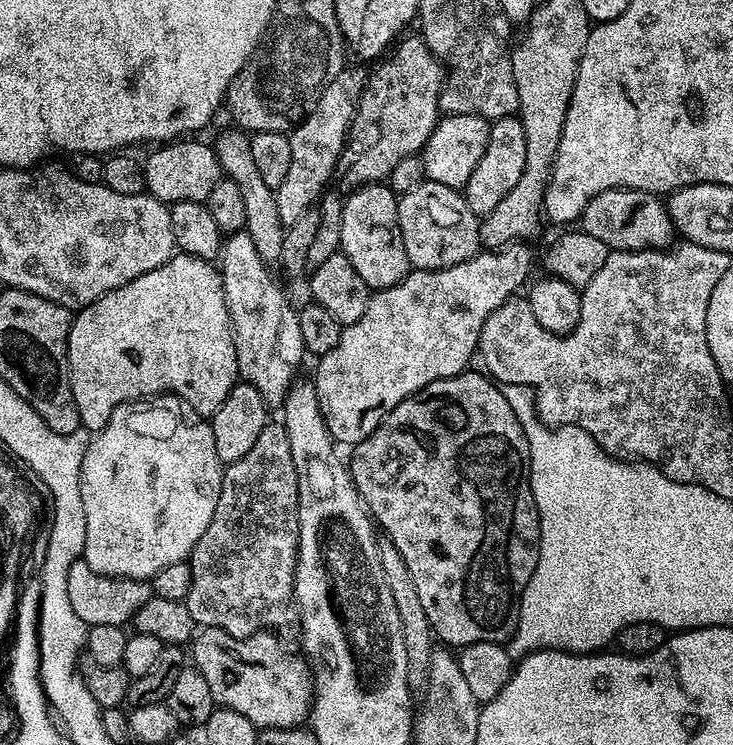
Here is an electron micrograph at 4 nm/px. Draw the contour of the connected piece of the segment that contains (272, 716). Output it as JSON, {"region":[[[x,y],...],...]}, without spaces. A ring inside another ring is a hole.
{"region":[[[200,628],[191,641],[191,663],[206,678],[210,685],[210,694],[219,707],[238,710],[238,714],[250,718],[257,729],[261,728],[298,728],[309,719],[310,705],[314,695],[314,680],[310,675],[310,664],[303,655],[291,656],[275,640],[275,635],[261,630],[255,636],[238,638],[226,634],[226,630],[217,628]]]}

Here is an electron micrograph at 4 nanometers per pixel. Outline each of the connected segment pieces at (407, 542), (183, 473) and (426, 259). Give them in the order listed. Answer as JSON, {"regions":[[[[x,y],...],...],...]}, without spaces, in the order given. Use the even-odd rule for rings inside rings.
{"regions":[[[[465,370],[456,376],[430,382],[410,398],[398,402],[398,406],[390,410],[386,419],[363,442],[351,449],[352,464],[350,460],[352,481],[360,499],[368,509],[368,515],[378,525],[379,531],[394,545],[398,554],[402,554],[402,562],[406,562],[410,578],[414,578],[418,599],[422,601],[422,610],[426,610],[426,618],[430,622],[435,639],[453,644],[448,646],[456,650],[463,650],[478,642],[504,644],[514,634],[520,599],[534,574],[534,566],[540,553],[540,519],[532,497],[532,483],[528,481],[530,450],[526,434],[510,402],[506,402],[503,391],[487,375],[472,371]]],[[[119,404],[108,425],[88,441],[80,478],[86,520],[82,558],[90,570],[103,576],[151,581],[158,570],[187,561],[198,538],[206,534],[218,506],[224,468],[214,450],[214,434],[208,422],[193,422],[189,428],[176,430],[172,454],[178,450],[174,456],[178,460],[172,460],[170,468],[140,470],[134,464],[128,466],[124,436],[120,434],[132,418],[130,405]]],[[[428,180],[397,199],[398,226],[406,246],[406,258],[413,269],[433,272],[458,262],[466,262],[481,251],[480,220],[466,206],[466,198],[457,189]]]]}

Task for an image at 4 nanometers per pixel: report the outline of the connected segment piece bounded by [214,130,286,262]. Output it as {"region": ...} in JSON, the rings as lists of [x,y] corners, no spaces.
{"region":[[[231,130],[220,141],[215,141],[216,157],[220,160],[223,175],[229,180],[238,182],[238,190],[242,190],[242,203],[246,205],[245,229],[258,254],[269,262],[279,261],[282,254],[282,242],[286,225],[278,214],[276,193],[266,182],[262,182],[260,171],[257,169],[253,156],[250,154],[250,139],[243,131]]]}

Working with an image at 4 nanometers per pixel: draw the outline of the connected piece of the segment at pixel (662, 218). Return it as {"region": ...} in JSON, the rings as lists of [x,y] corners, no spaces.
{"region":[[[633,188],[606,190],[590,198],[586,210],[582,210],[578,224],[583,232],[618,252],[664,250],[673,243],[674,229],[665,201],[659,195],[639,192]]]}

